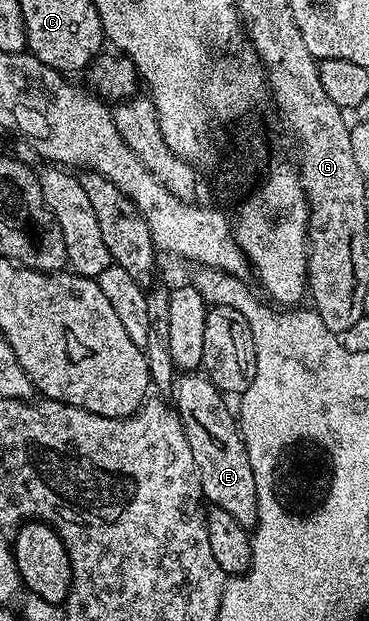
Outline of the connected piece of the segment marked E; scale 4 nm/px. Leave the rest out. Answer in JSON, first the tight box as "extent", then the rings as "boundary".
{"extent":[173,372,259,527],"boundary":[[[199,372],[182,375],[173,387],[173,405],[179,411],[179,419],[185,428],[185,436],[189,440],[189,448],[193,451],[193,464],[197,464],[197,476],[203,485],[204,499],[211,506],[225,508],[233,520],[245,527],[254,527],[259,521],[257,512],[257,484],[253,480],[253,464],[249,464],[249,452],[243,443],[243,434],[239,431],[236,415],[227,407],[228,399],[222,390],[218,390],[212,382]]]}

